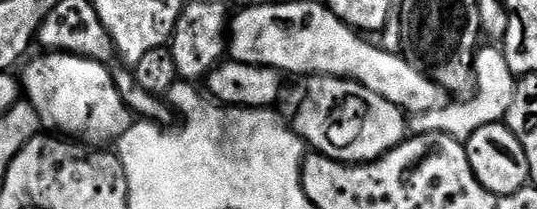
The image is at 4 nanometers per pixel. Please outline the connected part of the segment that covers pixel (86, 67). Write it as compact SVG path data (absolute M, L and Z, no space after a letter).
M47 51L42 55L44 57L32 56L26 62L27 70L24 71L23 77L21 76L21 89L25 100L37 111L42 128L88 147L107 147L110 146L107 145L110 141L111 144L118 142L119 137L125 135L125 131L129 131L133 124L133 114L121 99L120 86L113 73L110 73L112 70L100 61L91 61L88 57L75 57L71 53Z

